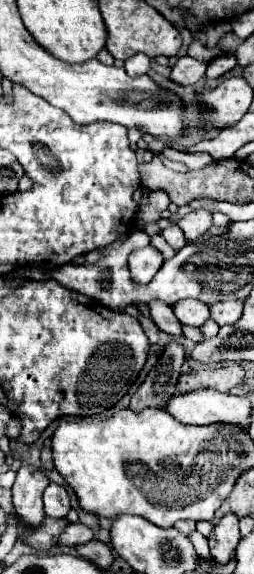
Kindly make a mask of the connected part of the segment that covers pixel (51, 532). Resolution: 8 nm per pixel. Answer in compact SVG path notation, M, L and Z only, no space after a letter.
M46 517L46 519L44 519L44 525L42 525L36 533L28 533L28 529L24 529L24 525L18 523L18 519L16 519L16 525L18 525L18 537L20 537L24 543L28 543L28 545L34 547L34 549L48 551L48 549L52 549L54 545L58 545L60 533L68 527L68 521L66 521L66 519Z

